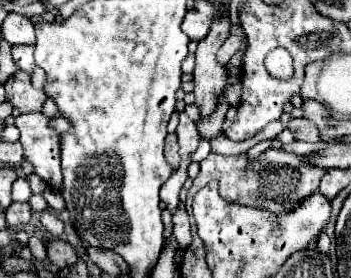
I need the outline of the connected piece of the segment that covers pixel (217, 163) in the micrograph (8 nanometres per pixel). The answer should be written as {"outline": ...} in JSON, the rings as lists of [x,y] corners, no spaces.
{"outline":[[[267,149],[255,161],[249,161],[247,155],[225,157],[225,155],[209,153],[207,159],[201,161],[201,171],[193,179],[193,187],[189,189],[187,201],[185,201],[185,209],[187,209],[190,217],[192,228],[196,227],[192,213],[193,198],[195,197],[195,193],[199,189],[203,189],[209,181],[219,181],[219,193],[229,203],[241,203],[241,205],[249,205],[249,207],[261,207],[261,209],[269,209],[269,211],[273,211],[277,215],[291,211],[305,197],[309,197],[311,193],[317,191],[319,181],[321,181],[323,173],[325,173],[325,169],[309,167],[301,159],[303,157],[289,155],[289,153],[283,153],[279,149]]]}

